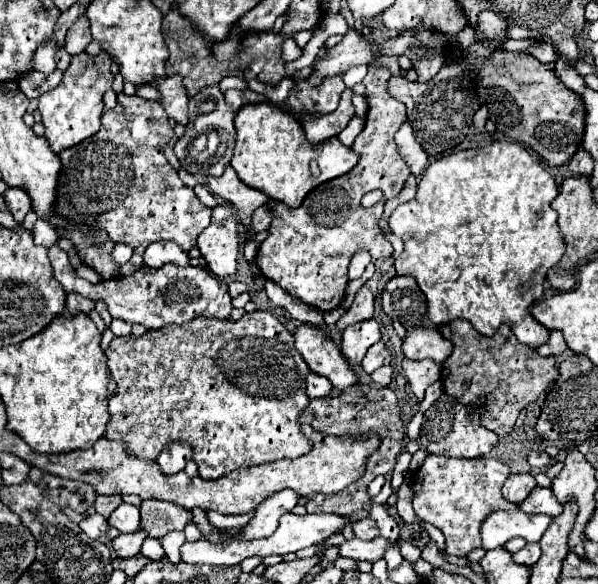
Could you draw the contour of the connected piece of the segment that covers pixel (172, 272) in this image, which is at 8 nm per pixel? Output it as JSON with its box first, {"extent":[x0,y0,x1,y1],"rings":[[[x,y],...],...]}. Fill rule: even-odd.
{"extent":[49,244,233,328],"rings":[[[57,244],[49,248],[49,260],[53,266],[55,278],[61,282],[61,286],[67,292],[73,290],[87,298],[103,300],[113,318],[121,318],[133,324],[143,324],[145,328],[161,328],[165,324],[183,324],[183,322],[191,322],[197,316],[227,320],[233,310],[227,284],[221,282],[215,274],[211,274],[205,268],[165,264],[155,270],[149,266],[141,266],[137,272],[129,276],[101,280],[97,286],[93,286],[75,274],[67,252],[63,252]]]}

